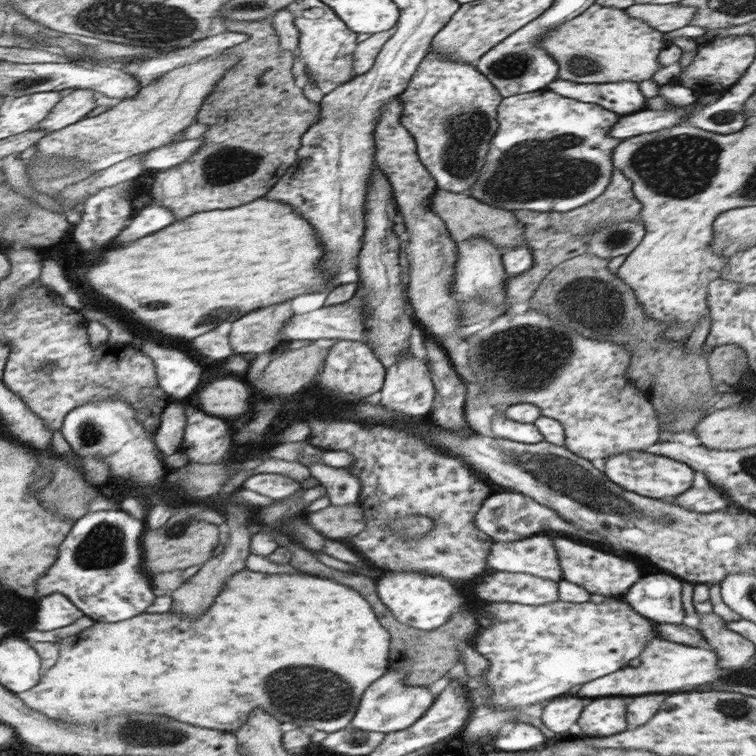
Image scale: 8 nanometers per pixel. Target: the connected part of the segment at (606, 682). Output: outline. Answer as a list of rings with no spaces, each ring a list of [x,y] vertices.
[[[659,637],[652,638],[649,645],[646,645],[645,652],[642,652],[640,666],[632,668],[628,666],[626,670],[618,670],[618,674],[610,674],[606,678],[598,678],[594,682],[582,685],[582,690],[574,690],[568,696],[578,696],[578,698],[602,698],[602,696],[640,696],[640,694],[658,694],[660,692],[676,692],[686,686],[700,686],[700,684],[710,684],[714,681],[732,682],[730,676],[738,673],[726,673],[717,666],[718,654],[709,648],[686,646],[661,640]]]

